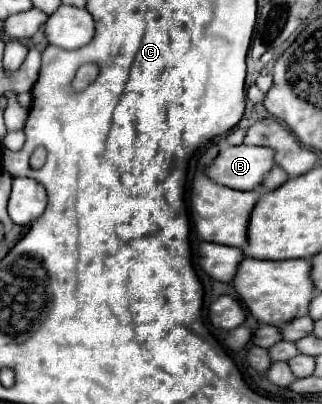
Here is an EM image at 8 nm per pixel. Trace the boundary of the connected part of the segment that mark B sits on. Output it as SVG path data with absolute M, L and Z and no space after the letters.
M228 146L206 168L206 176L236 190L256 190L274 166L274 150L264 146Z

